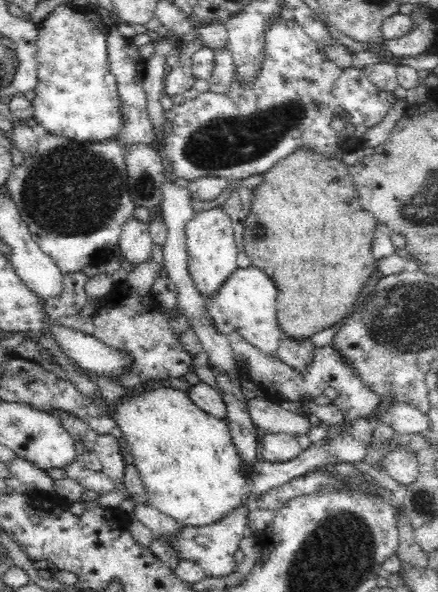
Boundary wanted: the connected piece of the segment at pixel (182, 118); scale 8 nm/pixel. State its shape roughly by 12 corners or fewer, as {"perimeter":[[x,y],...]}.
{"perimeter":[[294,19],[260,74],[164,111],[169,174],[244,180],[341,156],[394,94]]}

